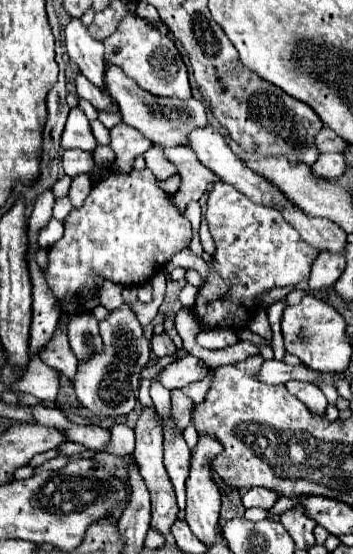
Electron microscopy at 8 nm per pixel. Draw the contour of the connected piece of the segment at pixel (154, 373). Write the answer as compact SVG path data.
M173 353L172 355L169 356L164 356L161 359L158 359L159 361L157 364L151 369L143 369L141 374L144 374L141 379L144 379L145 377L147 379L156 379L156 377L160 374L160 372L170 363L173 363L176 360L176 354Z

